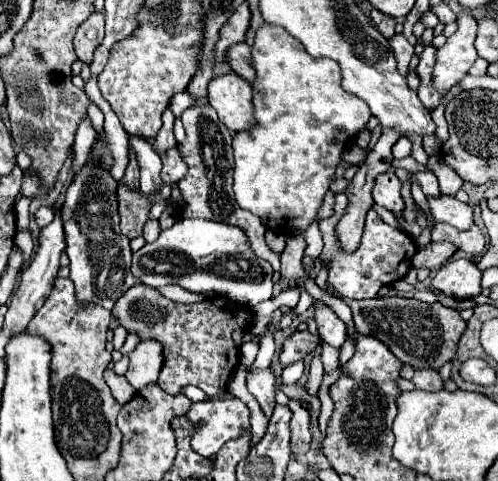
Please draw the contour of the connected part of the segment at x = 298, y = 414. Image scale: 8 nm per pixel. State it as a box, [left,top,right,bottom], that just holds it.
[289,400,311,454]

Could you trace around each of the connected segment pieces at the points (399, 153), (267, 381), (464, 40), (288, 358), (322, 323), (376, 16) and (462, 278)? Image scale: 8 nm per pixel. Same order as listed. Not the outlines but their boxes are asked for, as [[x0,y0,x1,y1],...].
[[392,138,411,159],[247,368,275,416],[433,14,477,94],[279,330,321,366],[315,304,347,348],[371,10,395,38],[431,260,481,300]]

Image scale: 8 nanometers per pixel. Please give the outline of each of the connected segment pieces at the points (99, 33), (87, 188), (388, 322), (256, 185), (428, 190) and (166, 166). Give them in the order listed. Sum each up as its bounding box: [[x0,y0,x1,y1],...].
[[73,12,105,64],[61,160,141,310],[327,282,465,370],[233,24,371,234],[410,170,441,198],[161,148,187,184]]

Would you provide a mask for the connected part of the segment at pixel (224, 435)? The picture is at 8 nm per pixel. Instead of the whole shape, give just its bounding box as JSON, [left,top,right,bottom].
[185,398,249,458]

